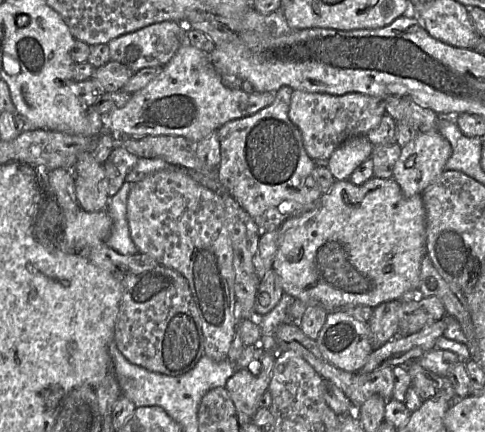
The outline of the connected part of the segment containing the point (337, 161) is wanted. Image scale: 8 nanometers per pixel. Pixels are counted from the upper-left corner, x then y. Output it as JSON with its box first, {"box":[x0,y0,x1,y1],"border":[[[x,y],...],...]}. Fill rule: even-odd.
{"box":[328,136,373,180],"border":[[[354,136],[337,147],[328,159],[328,168],[335,180],[348,180],[354,170],[371,157],[373,145],[367,136]]]}

